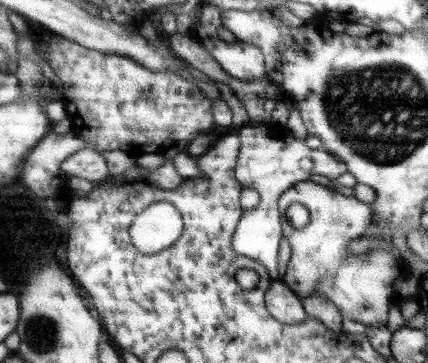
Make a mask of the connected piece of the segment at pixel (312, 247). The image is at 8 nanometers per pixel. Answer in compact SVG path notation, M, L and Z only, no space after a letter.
M311 180L299 181L279 197L278 210L281 219L285 217L291 203L305 205L310 213L310 221L305 229L293 229L289 221L281 221L281 231L292 252L287 272L281 279L284 285L301 299L322 294L329 301L333 301L341 317L361 323L367 328L385 328L389 307L400 306L404 300L395 293L393 283L399 275L409 273L410 270L404 259L401 259L402 255L399 255L399 259L394 259L394 255L383 247L356 257L350 255L347 249L349 243L367 233L371 227L373 216L369 204L359 201L355 196L345 197L337 193L335 188Z

